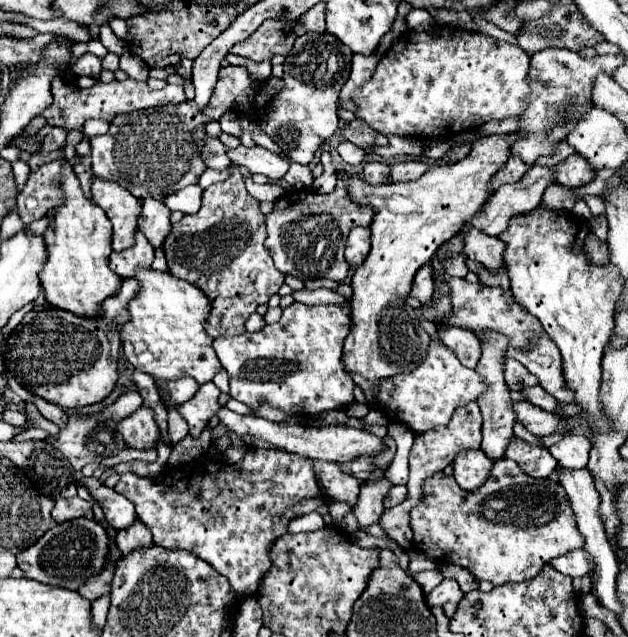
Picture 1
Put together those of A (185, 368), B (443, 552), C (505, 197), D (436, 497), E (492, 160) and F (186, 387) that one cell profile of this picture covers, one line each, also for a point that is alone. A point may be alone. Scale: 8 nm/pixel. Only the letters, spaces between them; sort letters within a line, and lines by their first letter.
A
B D
C
E
F

